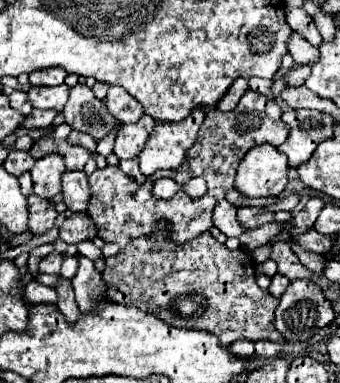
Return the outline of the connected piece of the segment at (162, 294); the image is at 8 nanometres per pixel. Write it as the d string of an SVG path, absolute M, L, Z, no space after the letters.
M160 226L160 234L132 240L116 256L106 258L102 278L112 302L136 306L176 328L208 330L218 334L224 346L238 338L284 342L274 328L274 300L278 298L256 284L254 258L242 248L230 252L210 234L176 246L164 238L164 226Z

